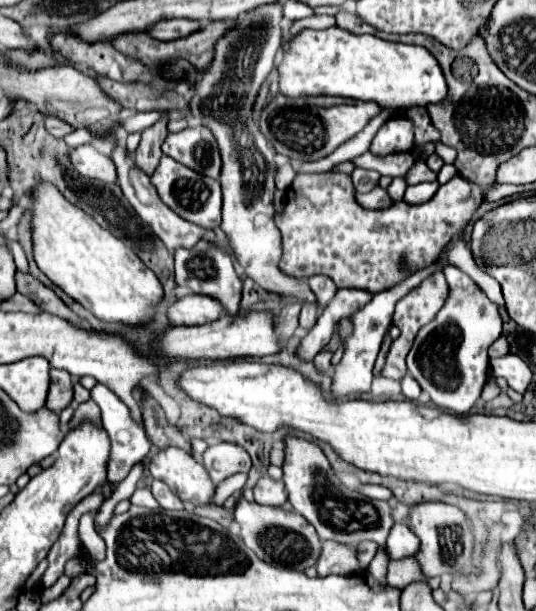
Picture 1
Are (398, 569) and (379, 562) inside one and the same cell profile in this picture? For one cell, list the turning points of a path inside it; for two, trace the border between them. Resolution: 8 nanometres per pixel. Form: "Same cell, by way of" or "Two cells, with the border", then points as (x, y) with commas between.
Two cells, with the border (386, 585), (385, 576), (387, 573), (388, 563), (390, 562), (390, 560)

